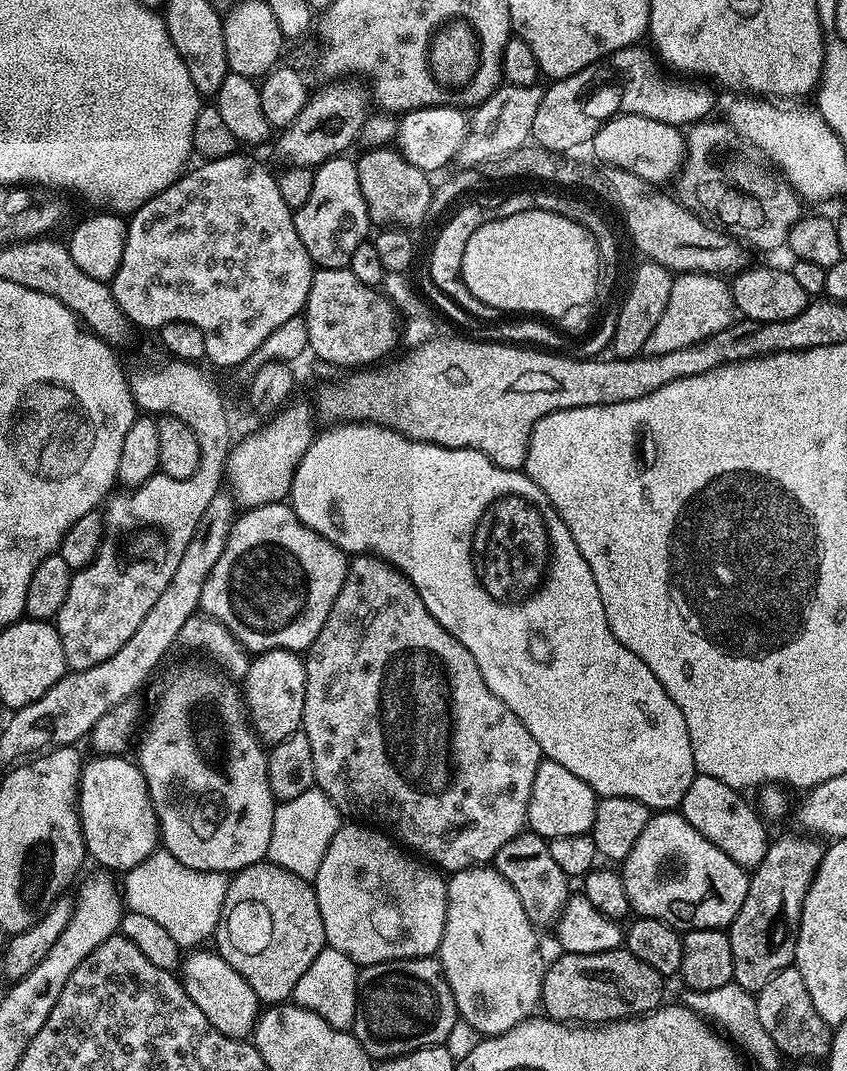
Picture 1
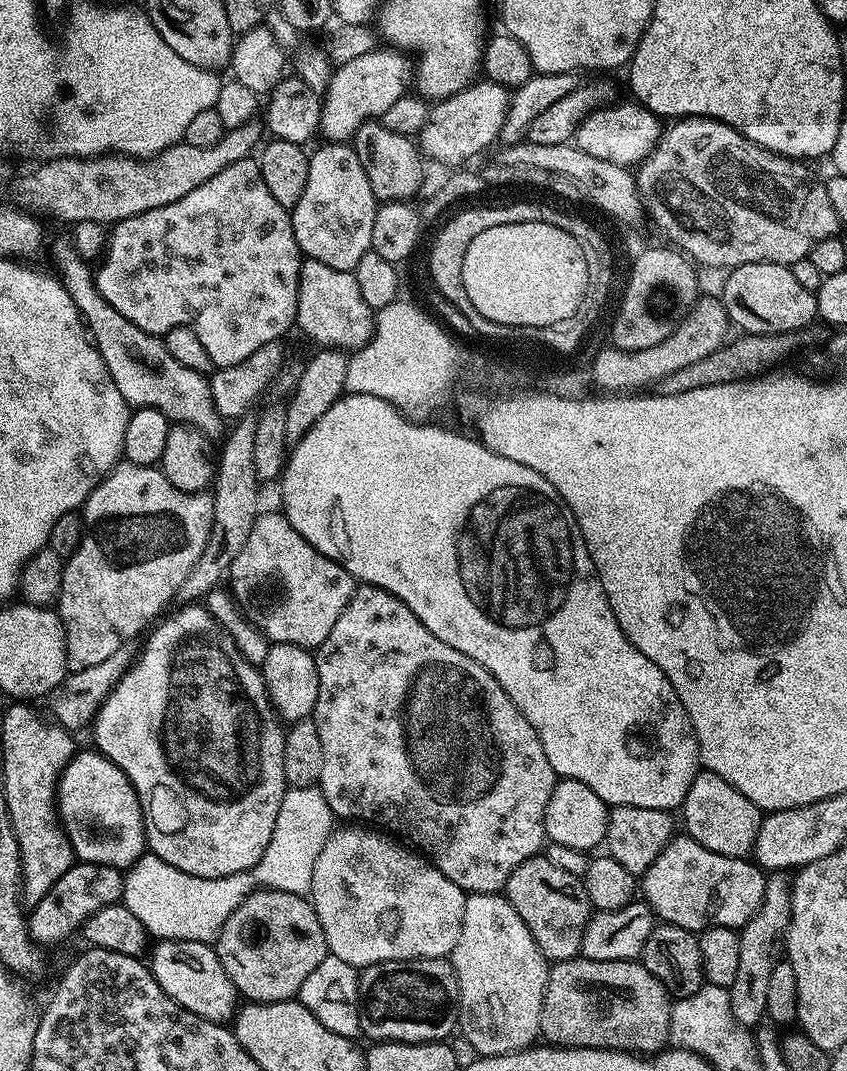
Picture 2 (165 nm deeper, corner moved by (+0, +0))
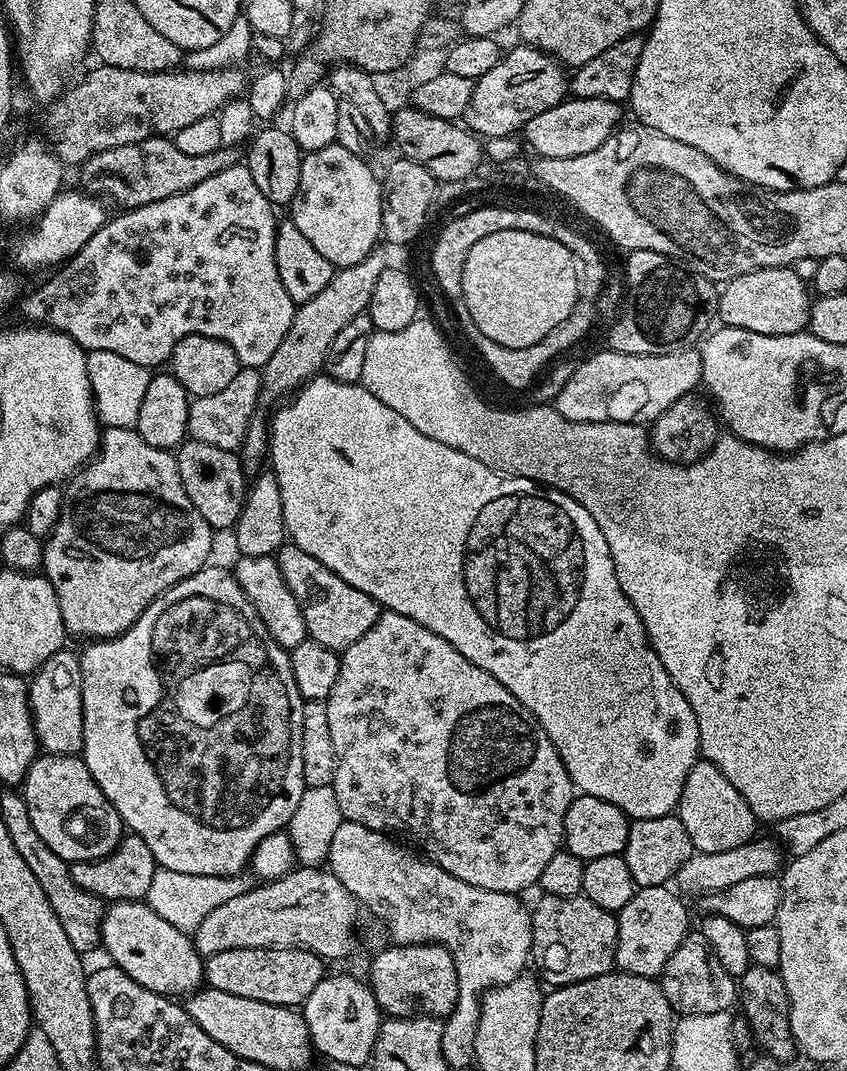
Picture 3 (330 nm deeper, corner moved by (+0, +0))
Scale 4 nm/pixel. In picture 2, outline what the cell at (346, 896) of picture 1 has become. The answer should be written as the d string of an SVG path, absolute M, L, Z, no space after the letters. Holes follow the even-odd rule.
M336 826L333 827L330 838L326 838L326 846L322 846L322 854L318 854L318 862L314 862L310 899L312 908L318 914L318 922L322 922L329 953L342 958L342 962L351 964L353 968L363 970L372 964L391 960L438 960L451 957L452 951L459 942L459 935L462 934L466 893L458 886L454 886L454 882L450 882L450 878L446 878L442 870L434 867L427 856L397 842L391 835L380 830L373 830L368 826Z

